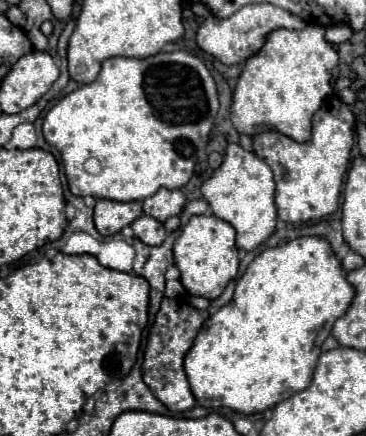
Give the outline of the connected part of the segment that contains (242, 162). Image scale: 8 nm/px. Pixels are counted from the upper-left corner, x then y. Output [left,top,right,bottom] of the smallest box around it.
[201,143,277,251]

